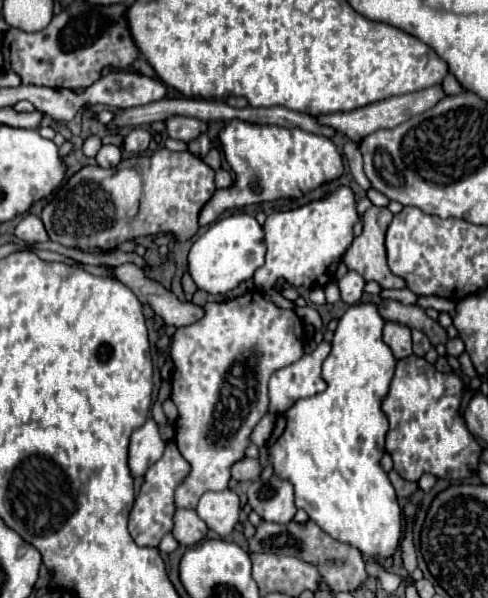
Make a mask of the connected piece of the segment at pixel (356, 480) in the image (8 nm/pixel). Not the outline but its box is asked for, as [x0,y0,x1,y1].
[269,303,403,559]

